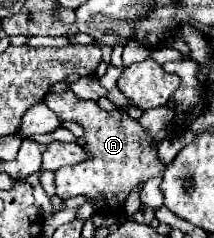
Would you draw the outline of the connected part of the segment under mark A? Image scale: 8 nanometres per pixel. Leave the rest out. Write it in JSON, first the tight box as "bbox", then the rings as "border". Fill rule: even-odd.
{"bbox":[45,90,163,210],"border":[[[71,90],[47,94],[45,104],[59,118],[77,122],[85,128],[85,150],[91,154],[89,160],[77,166],[63,166],[55,172],[57,196],[73,198],[83,194],[89,200],[97,200],[99,210],[111,210],[121,206],[135,186],[147,182],[151,176],[157,176],[163,170],[163,164],[157,158],[157,148],[151,144],[151,136],[125,110],[105,112],[97,106],[97,102],[81,100]]]}

